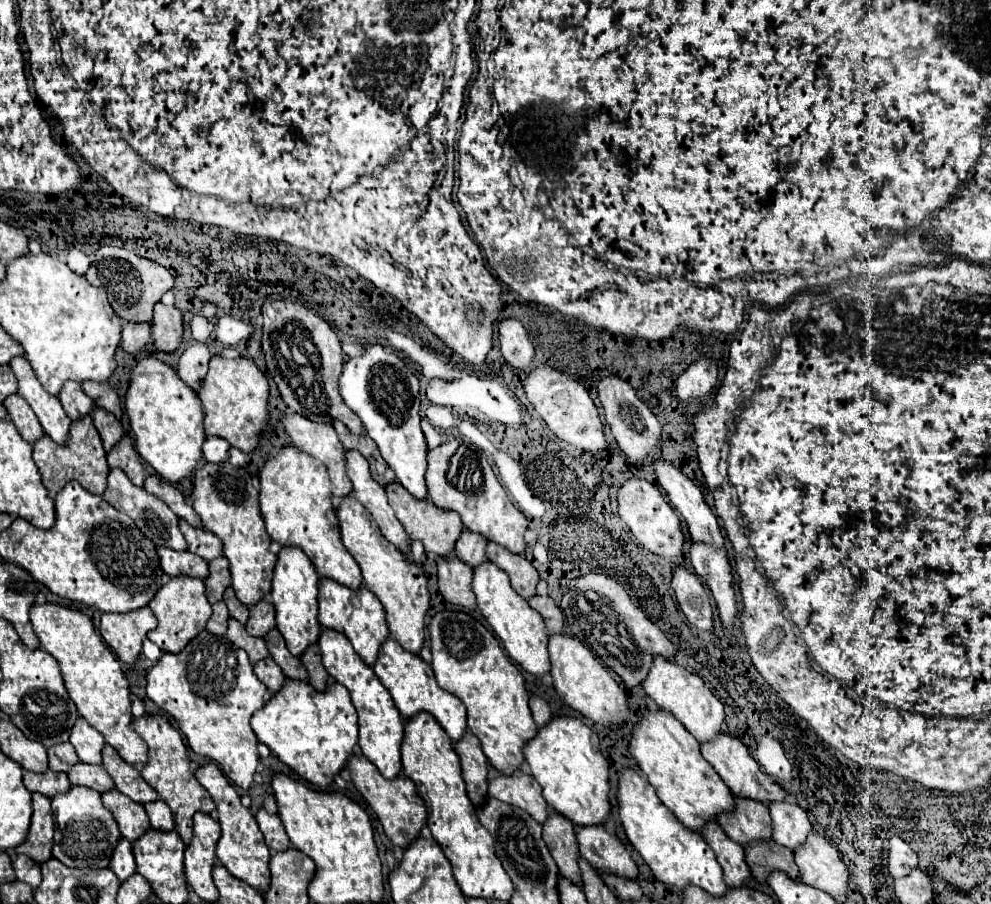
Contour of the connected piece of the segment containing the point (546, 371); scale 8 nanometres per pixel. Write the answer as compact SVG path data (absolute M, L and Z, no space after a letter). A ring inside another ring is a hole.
M535 367L523 379L523 387L525 387L525 395L533 403L535 411L543 417L547 427L557 437L561 437L569 445L579 447L583 451L599 453L599 451L607 449L605 431L603 431L603 423L599 419L597 407L595 407L593 399L589 397L589 393L577 381L573 381L571 377L559 373L551 367Z

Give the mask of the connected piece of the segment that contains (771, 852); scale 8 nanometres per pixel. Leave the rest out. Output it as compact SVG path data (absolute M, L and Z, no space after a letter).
M771 839L747 843L743 849L745 849L745 861L759 883L765 883L769 871L773 871L773 869L781 869L791 877L799 877L799 869L793 863L791 849L779 845Z

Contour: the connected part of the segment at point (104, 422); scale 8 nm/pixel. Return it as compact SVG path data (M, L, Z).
M97 405L91 411L91 417L93 417L95 429L99 431L99 435L103 439L105 451L109 451L115 445L115 441L119 441L123 437L123 427L121 427L119 419L113 413L109 413L109 411L105 411L103 407L97 407Z

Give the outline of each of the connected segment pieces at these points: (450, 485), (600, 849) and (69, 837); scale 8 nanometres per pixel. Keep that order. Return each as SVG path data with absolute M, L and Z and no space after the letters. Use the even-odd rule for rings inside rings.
M457 439L445 441L435 449L427 451L427 499L431 499L441 509L457 511L463 519L463 525L475 533L485 535L485 539L495 541L509 551L525 551L525 529L527 519L515 507L505 487L499 483L487 455L483 449L461 443Z
M577 825L575 837L581 857L585 857L597 871L617 873L621 877L637 877L637 865L621 841L607 833L603 825Z
M73 785L71 791L59 793L51 799L57 833L53 843L53 857L67 867L109 867L109 859L121 833L113 815L103 807L101 795L95 789Z

